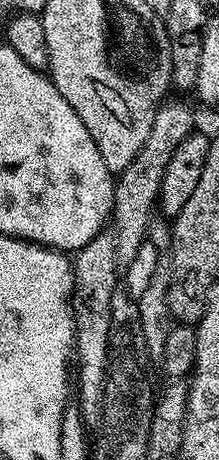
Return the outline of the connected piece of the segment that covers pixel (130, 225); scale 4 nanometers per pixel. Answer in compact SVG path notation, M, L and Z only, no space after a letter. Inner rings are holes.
M168 99L160 106L160 110L154 115L154 127L150 127L150 135L146 143L142 143L142 151L134 155L134 163L126 167L115 178L114 199L110 214L110 225L116 238L116 260L132 261L140 253L140 248L145 248L148 235L148 224L154 220L152 208L157 208L160 197L160 184L164 178L166 167L170 163L170 155L182 143L182 139L189 137L194 132L192 125L192 109L184 101L172 101Z

